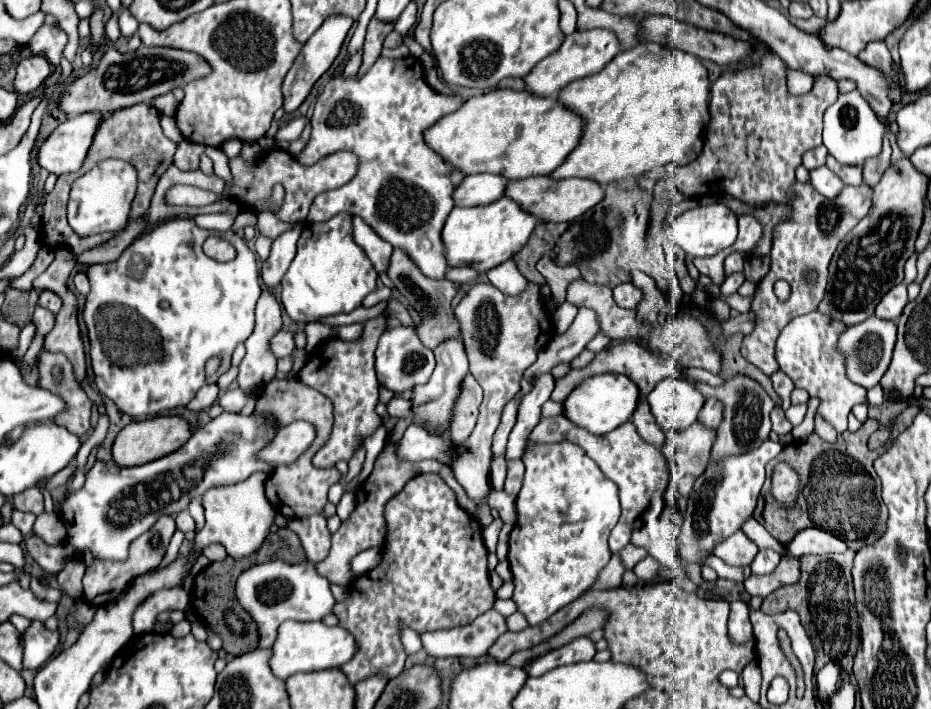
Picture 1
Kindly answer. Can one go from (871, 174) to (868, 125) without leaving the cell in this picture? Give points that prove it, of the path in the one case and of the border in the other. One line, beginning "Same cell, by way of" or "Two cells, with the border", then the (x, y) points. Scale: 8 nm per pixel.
Two cells, with the border (862, 165), (863, 162), (867, 160), (867, 158), (878, 156), (881, 153), (882, 141), (884, 135), (887, 132)

